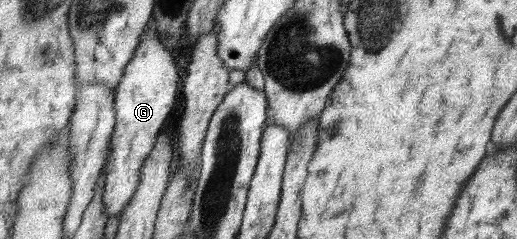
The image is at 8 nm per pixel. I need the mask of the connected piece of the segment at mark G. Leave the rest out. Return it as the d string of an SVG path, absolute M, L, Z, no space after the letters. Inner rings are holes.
M154 16L147 23L135 55L127 63L122 80L115 87L116 123L111 136L106 165L106 181L102 203L109 218L122 215L135 196L140 171L148 159L148 153L155 148L158 133L170 117L178 97L178 69L176 59L168 51L157 32Z

